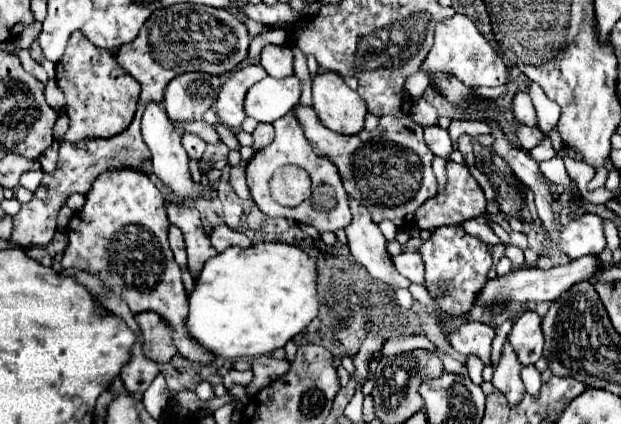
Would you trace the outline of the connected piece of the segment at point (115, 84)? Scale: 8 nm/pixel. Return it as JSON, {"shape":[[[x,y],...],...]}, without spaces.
{"shape":[[[73,32],[63,58],[57,62],[57,84],[67,100],[67,116],[71,118],[69,130],[62,142],[81,142],[85,138],[113,138],[131,124],[141,86],[131,74],[119,68],[109,50],[93,46],[81,32]]]}

